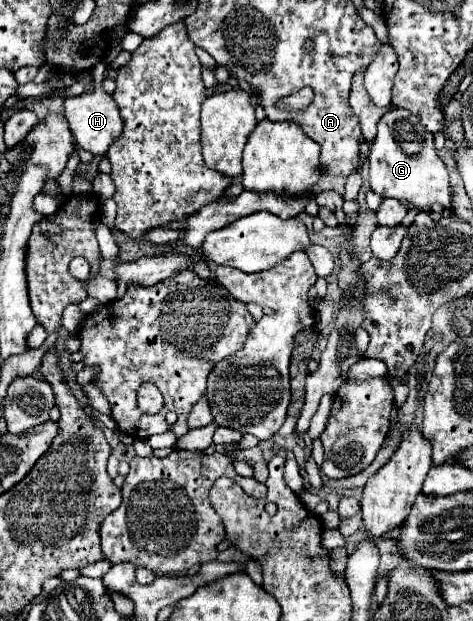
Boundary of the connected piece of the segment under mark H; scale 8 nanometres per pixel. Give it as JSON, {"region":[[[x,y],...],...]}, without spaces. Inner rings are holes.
{"region":[[[102,59],[92,69],[91,74],[94,79],[94,91],[86,91],[82,95],[76,97],[66,97],[64,99],[64,115],[70,123],[72,135],[76,139],[76,145],[84,151],[90,151],[92,155],[104,155],[108,151],[108,147],[122,135],[122,117],[118,113],[118,107],[112,99],[112,95],[108,95],[102,89],[102,81],[106,71],[106,61]]]}

